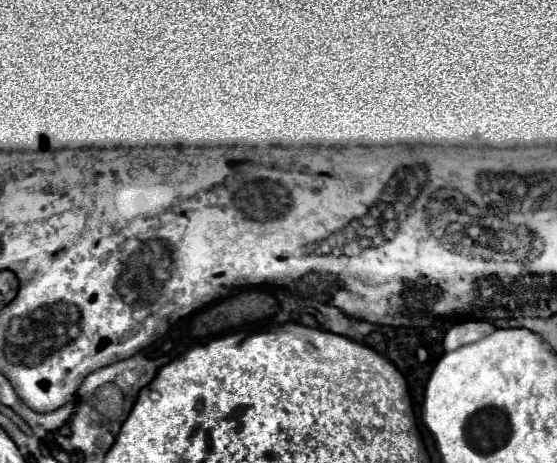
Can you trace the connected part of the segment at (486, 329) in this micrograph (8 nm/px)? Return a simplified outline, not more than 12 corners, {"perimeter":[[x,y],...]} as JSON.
{"perimeter":[[464,321],[444,337],[444,349],[454,351],[490,335],[488,321]]}

